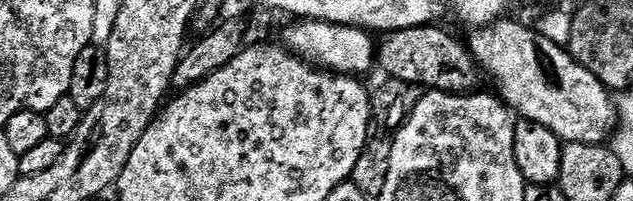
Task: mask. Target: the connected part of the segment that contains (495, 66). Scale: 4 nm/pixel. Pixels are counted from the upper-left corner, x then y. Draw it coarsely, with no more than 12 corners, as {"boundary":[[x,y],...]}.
{"boundary":[[531,26],[466,46],[504,106],[564,143],[607,144],[613,92]]}

